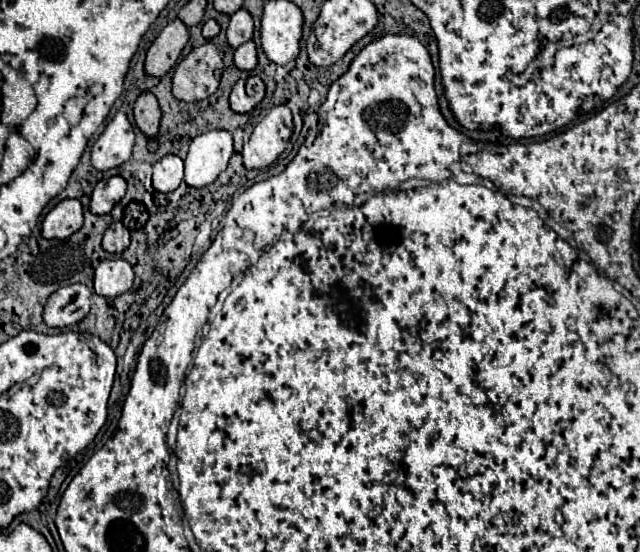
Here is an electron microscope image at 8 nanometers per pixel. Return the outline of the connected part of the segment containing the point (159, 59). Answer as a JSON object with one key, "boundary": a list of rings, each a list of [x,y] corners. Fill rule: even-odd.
{"boundary":[[[172,20],[152,42],[146,52],[144,70],[148,76],[164,76],[178,60],[182,48],[188,42],[188,28],[182,20]]]}

